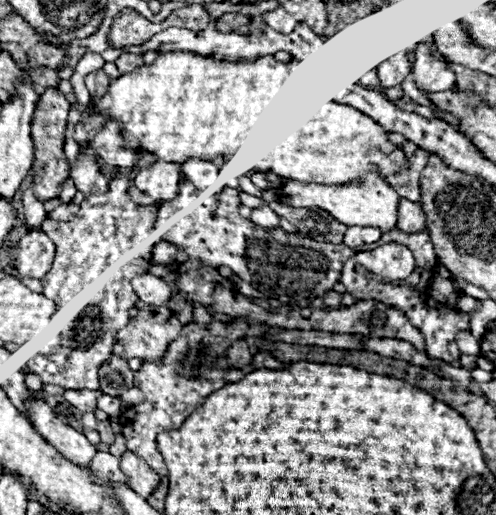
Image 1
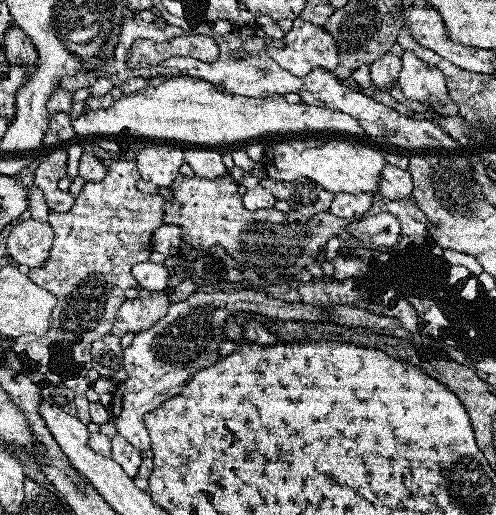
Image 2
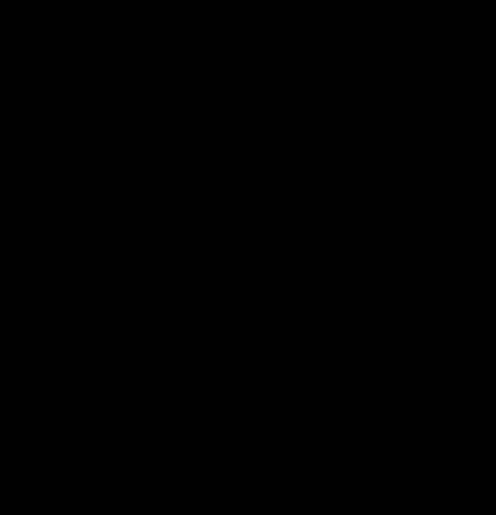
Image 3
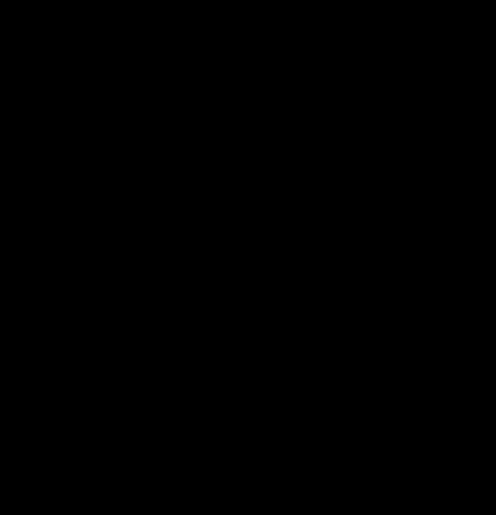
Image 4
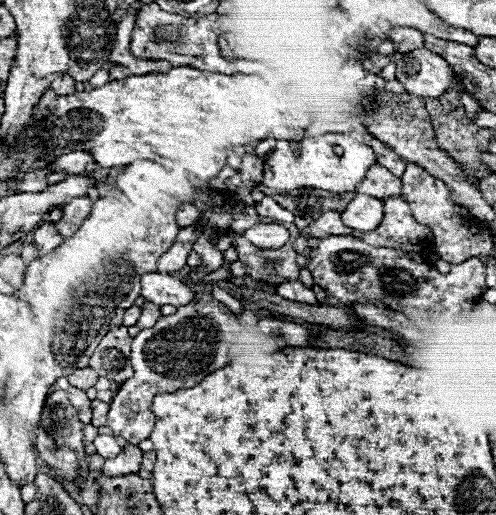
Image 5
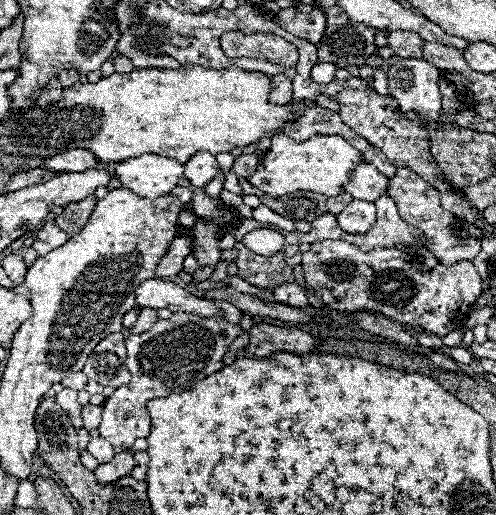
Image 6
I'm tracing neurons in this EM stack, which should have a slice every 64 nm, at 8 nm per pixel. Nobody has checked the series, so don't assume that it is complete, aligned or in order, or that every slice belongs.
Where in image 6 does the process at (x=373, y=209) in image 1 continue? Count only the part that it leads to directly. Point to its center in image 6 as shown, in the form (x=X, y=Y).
(x=324, y=165)

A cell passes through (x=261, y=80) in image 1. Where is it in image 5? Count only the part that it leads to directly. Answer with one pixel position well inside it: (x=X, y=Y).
(x=190, y=114)

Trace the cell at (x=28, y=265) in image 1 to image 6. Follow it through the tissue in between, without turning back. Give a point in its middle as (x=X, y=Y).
(x=16, y=268)

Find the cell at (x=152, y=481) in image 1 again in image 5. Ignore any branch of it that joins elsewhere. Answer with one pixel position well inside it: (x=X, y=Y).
(x=128, y=463)

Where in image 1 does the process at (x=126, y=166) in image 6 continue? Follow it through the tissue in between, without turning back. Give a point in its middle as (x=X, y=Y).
(x=160, y=181)

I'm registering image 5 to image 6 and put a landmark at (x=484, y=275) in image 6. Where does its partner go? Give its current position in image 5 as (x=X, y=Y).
(x=490, y=270)

